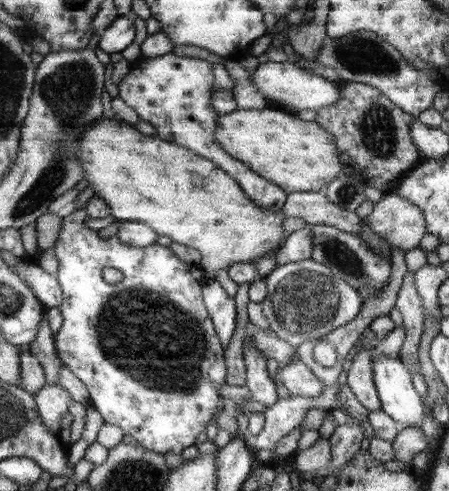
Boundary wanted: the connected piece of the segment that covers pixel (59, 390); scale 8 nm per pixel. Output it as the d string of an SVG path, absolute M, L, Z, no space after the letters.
M47 385L33 396L40 420L50 428L50 432L59 435L61 416L69 411L72 402L70 394L60 385Z

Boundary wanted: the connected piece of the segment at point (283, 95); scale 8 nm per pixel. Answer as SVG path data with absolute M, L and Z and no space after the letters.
M272 62L260 63L254 74L251 75L251 81L258 87L258 92L267 98L272 104L282 106L284 110L297 114L301 110L317 110L336 104L340 100L339 85L334 85L324 79L324 77L306 71L297 63Z

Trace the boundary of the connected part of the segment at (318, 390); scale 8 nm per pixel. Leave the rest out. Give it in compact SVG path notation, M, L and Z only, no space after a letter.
M299 359L280 367L273 382L283 384L290 395L302 396L308 400L320 398L324 392L324 382L307 368Z

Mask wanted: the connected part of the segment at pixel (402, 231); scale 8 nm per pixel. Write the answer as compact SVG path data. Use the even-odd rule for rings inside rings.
M392 191L374 203L374 209L367 217L369 226L376 234L387 240L390 246L394 245L405 252L418 248L427 233L423 210Z

